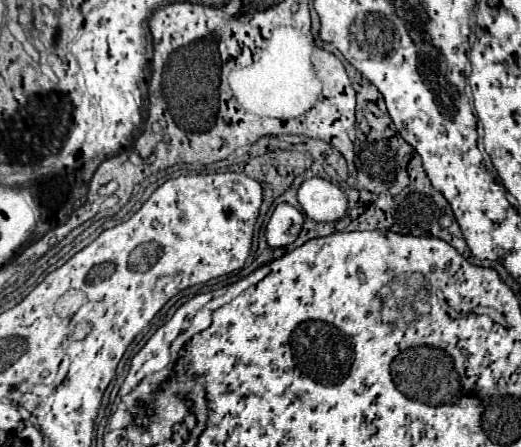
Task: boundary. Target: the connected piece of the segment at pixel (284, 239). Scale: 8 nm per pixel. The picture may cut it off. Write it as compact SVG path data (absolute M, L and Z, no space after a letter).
M281 203L275 207L275 211L267 225L267 243L269 245L287 245L293 243L299 235L304 224L304 215L293 205Z

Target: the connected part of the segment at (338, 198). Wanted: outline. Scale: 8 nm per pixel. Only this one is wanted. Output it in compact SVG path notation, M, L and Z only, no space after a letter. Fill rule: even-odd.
M321 177L305 179L299 187L297 199L305 215L313 221L331 223L339 221L347 213L347 197L343 195L343 191Z

